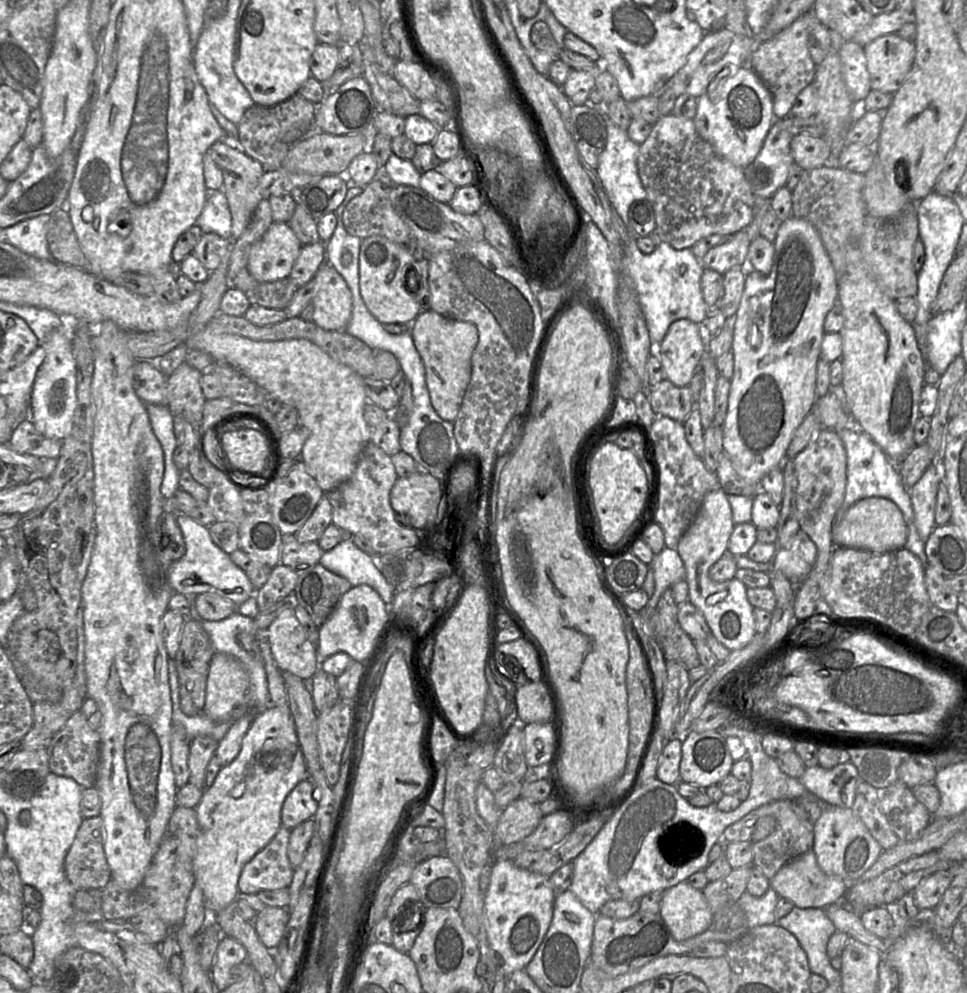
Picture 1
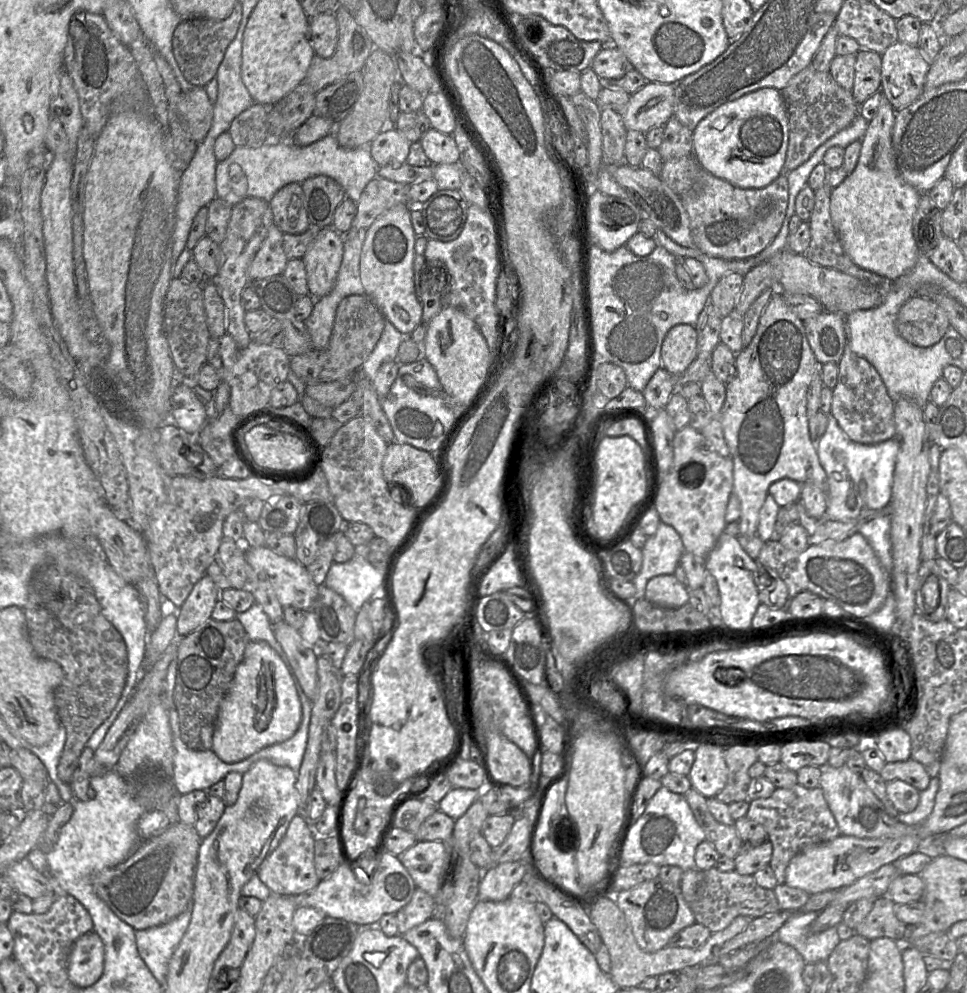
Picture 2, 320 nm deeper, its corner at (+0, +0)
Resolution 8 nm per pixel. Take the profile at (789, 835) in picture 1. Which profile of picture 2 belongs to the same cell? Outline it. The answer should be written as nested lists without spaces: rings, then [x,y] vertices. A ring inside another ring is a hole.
[[[795,784],[789,788],[776,788],[768,798],[750,801],[746,817],[764,826],[773,851],[769,865],[778,885],[785,883],[786,868],[791,859],[811,845],[832,840],[840,835],[836,820],[820,787],[806,788]]]

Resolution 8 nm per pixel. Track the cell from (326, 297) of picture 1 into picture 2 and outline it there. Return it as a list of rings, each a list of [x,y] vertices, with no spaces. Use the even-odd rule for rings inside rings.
[[[323,227],[303,256],[309,294],[320,298],[335,286],[343,257],[343,235]]]

